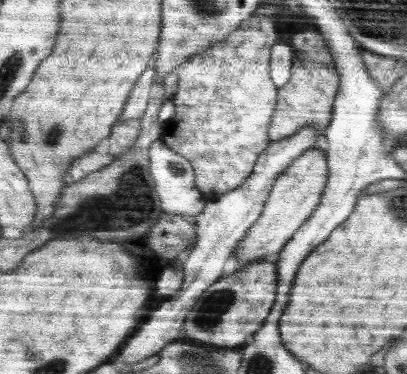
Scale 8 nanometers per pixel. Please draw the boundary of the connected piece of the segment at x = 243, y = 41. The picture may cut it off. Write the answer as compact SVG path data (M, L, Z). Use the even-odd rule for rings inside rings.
M251 16L244 21L238 30L234 33L228 34L224 41L218 42L215 46L210 47L208 50L196 54L195 57L188 58L188 61L184 62L183 65L176 67L174 71L178 77L178 83L176 86L176 93L170 97L175 105L175 114L172 118L164 121L161 139L164 141L164 145L168 149L172 149L182 155L184 159L188 159L188 163L193 167L194 181L198 191L204 195L204 198L208 200L215 199L216 197L222 197L229 191L235 190L239 186L242 186L248 177L254 173L256 162L259 159L259 155L270 146L270 139L268 139L268 125L270 125L270 119L272 119L272 113L274 113L274 107L276 107L276 85L274 81L270 81L271 74L271 61L270 51L272 47L278 41L278 35L276 35L276 29L272 27L272 18Z

